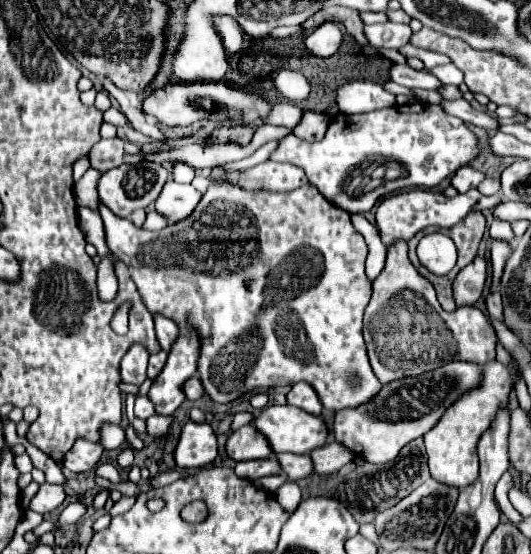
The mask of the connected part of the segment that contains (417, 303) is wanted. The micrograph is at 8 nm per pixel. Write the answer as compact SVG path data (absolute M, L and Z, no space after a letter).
M405 242L391 246L385 268L373 282L373 296L363 318L363 334L371 368L381 384L423 374L455 360L479 366L495 360L497 338L487 316L475 306L445 312L435 296L433 284L409 262Z

